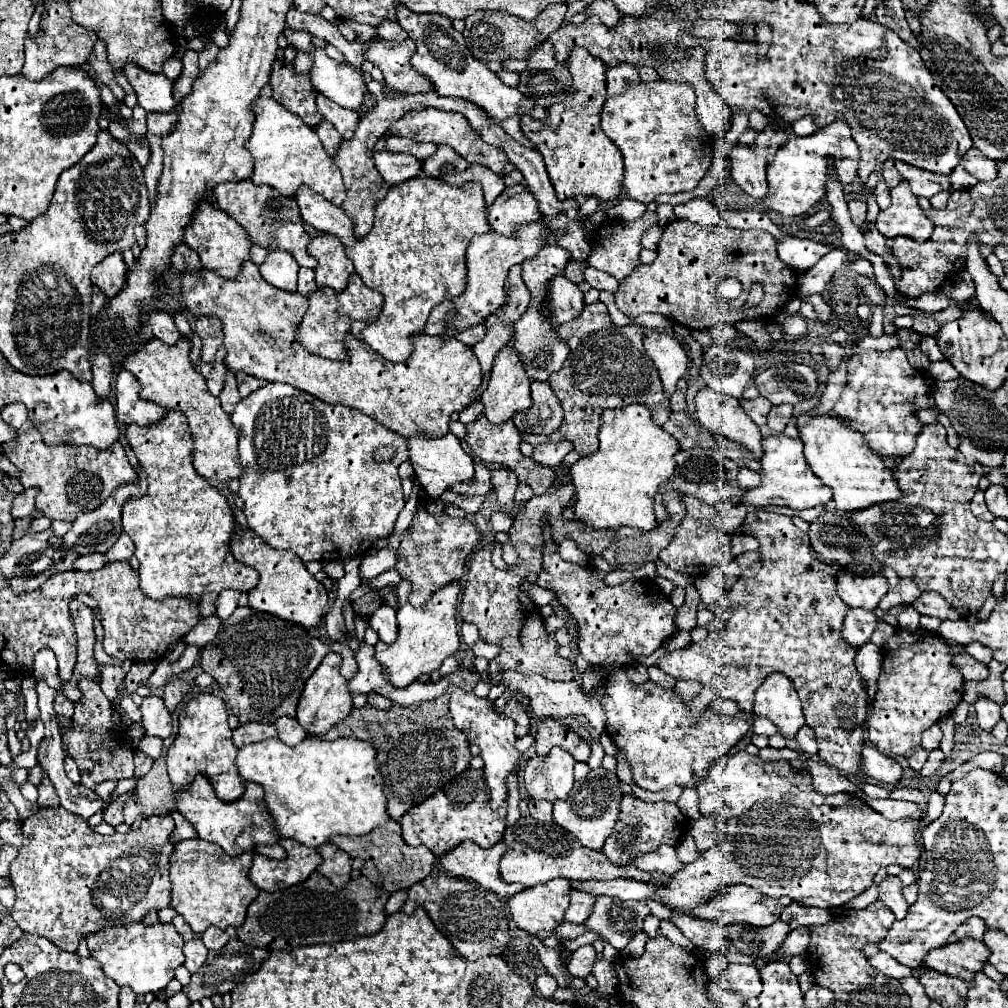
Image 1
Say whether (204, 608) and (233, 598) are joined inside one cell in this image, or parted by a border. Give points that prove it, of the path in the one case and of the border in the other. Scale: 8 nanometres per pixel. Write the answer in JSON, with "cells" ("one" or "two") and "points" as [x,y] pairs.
{"cells":"two","points":[[215,614],[215,603],[218,594]]}

